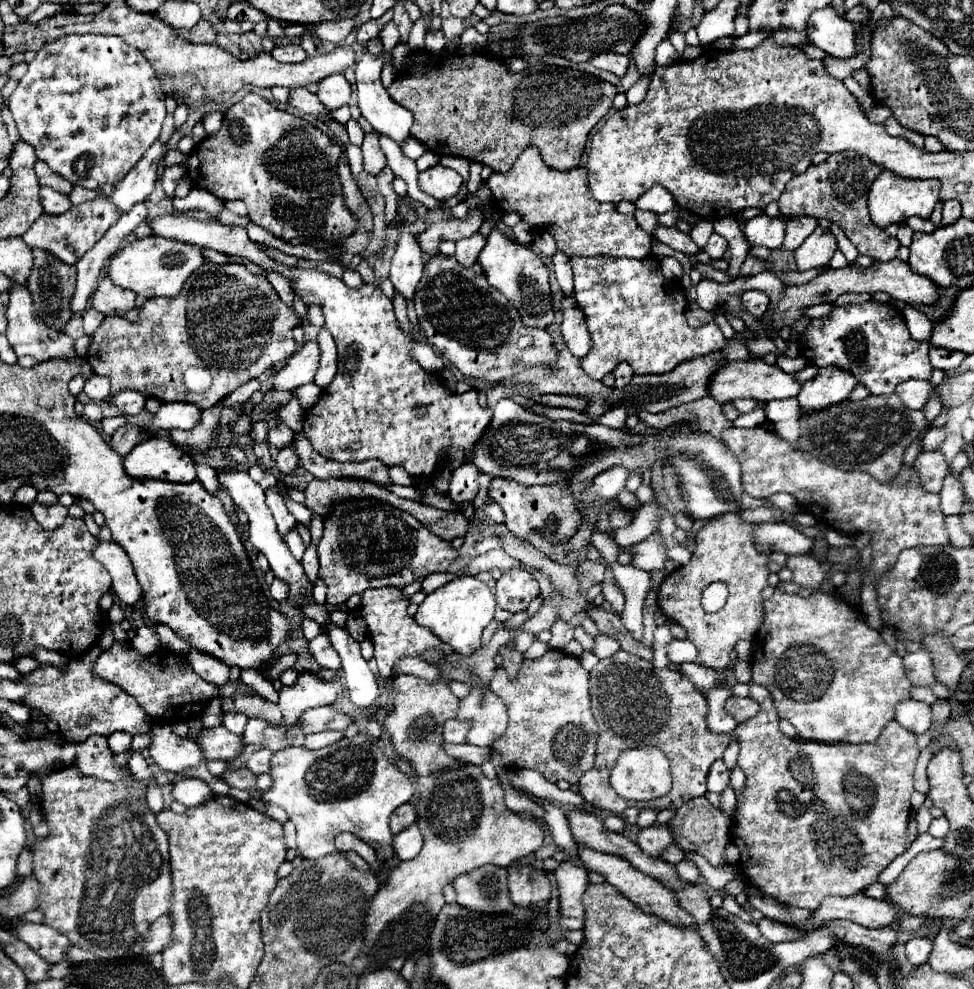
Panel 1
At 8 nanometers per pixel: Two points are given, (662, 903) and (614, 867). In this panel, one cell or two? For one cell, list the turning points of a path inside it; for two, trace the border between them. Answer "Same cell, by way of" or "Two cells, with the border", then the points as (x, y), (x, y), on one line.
Same cell, by way of (624, 870)

